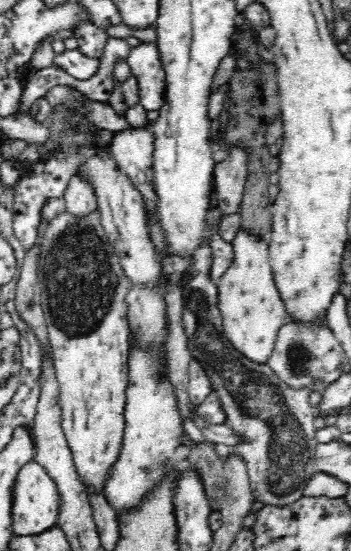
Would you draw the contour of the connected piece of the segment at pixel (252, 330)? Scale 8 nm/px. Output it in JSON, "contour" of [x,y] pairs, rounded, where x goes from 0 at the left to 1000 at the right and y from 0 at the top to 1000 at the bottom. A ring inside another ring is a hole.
{"contour":[[[684,416],[658,443],[661,479],[618,515],[621,559],[632,568],[641,608],[664,630],[707,653],[761,661],[795,601],[826,579],[821,557],[778,503],[766,474],[766,441]]]}

